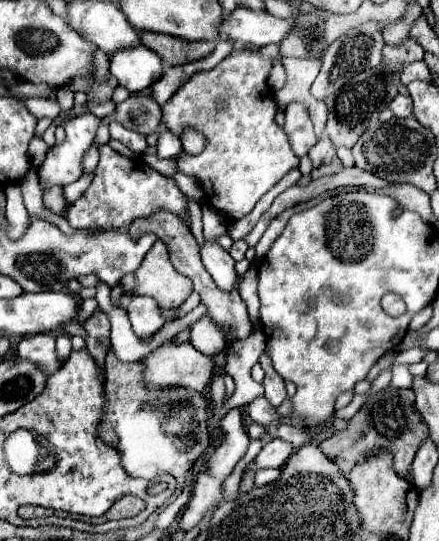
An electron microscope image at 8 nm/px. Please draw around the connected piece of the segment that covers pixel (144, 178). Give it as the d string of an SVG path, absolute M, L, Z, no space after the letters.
M109 145L99 147L101 159L95 169L91 187L71 205L67 205L67 221L75 229L119 229L127 227L135 217L147 217L155 209L171 209L177 215L187 213L187 195L181 193L173 177L163 177L143 161L119 155Z

